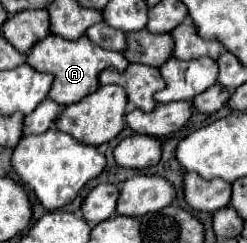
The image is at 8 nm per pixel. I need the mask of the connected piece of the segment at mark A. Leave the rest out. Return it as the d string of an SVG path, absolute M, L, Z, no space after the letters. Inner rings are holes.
M50 35L32 47L32 51L28 55L28 65L42 71L42 73L54 73L54 85L50 89L50 97L54 101L58 101L60 105L70 105L70 103L76 103L90 93L94 93L100 87L98 75L104 69L114 67L116 71L124 71L130 63L126 61L126 57L122 53L102 49L102 47L94 45L88 37L68 41L64 37Z

